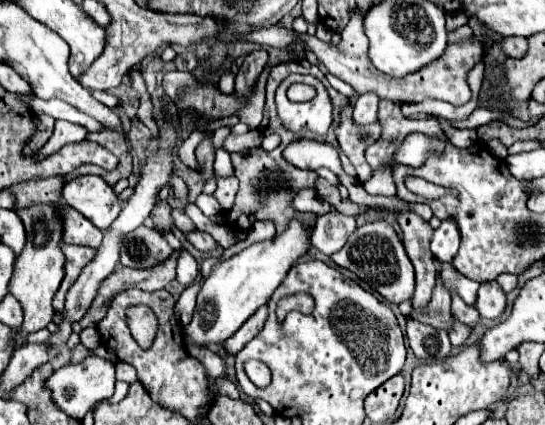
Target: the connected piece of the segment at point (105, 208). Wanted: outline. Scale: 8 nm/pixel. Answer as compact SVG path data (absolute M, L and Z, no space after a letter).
M86 174L64 182L60 190L68 206L86 216L94 226L106 230L120 212L120 200L100 176Z

